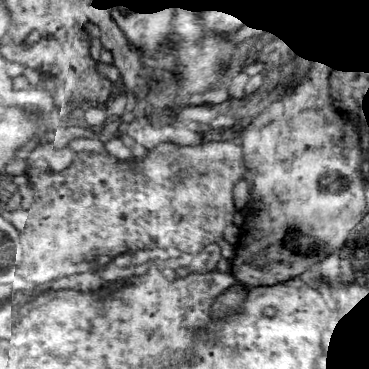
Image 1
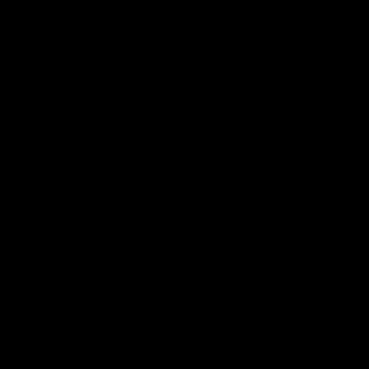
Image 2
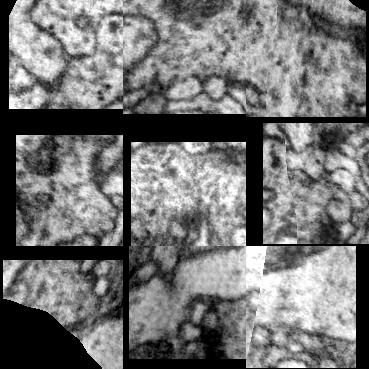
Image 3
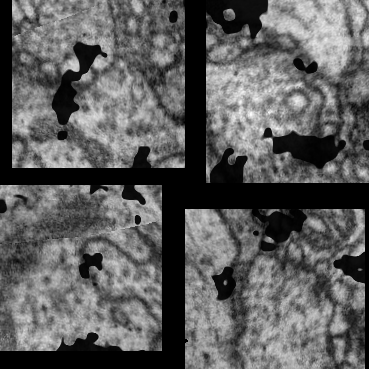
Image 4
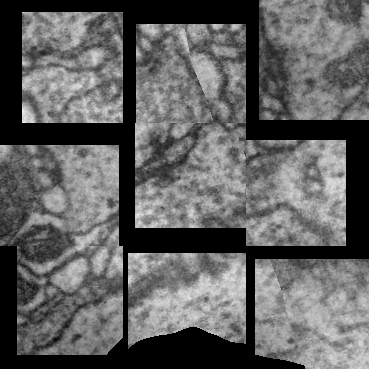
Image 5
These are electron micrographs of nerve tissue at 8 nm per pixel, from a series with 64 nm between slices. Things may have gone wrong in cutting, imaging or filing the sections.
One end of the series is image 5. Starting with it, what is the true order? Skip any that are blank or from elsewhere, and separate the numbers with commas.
5, 1, 4, 3

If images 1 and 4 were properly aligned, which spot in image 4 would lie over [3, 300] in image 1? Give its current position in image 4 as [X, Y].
[287, 260]

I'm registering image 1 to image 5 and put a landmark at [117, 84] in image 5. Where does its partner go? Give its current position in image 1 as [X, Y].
[82, 173]

